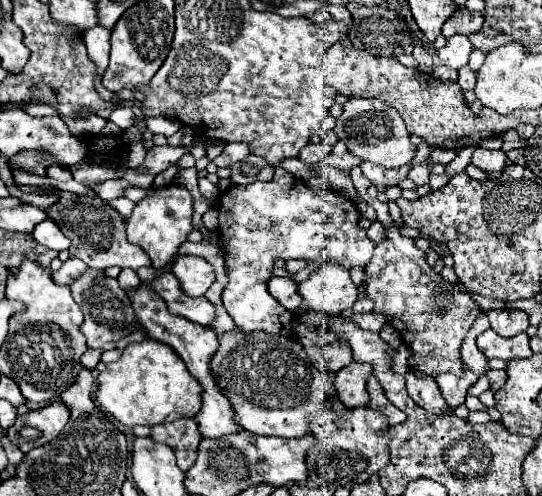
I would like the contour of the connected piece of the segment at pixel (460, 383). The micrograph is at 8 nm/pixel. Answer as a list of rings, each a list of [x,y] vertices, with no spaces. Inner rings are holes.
[[[465,370],[461,376],[455,376],[455,374],[439,374],[435,376],[435,382],[437,386],[441,388],[443,392],[443,398],[449,402],[451,408],[457,408],[461,404],[465,404],[465,398],[467,398],[467,390],[471,384],[477,382],[477,374],[473,374],[471,370]]]

